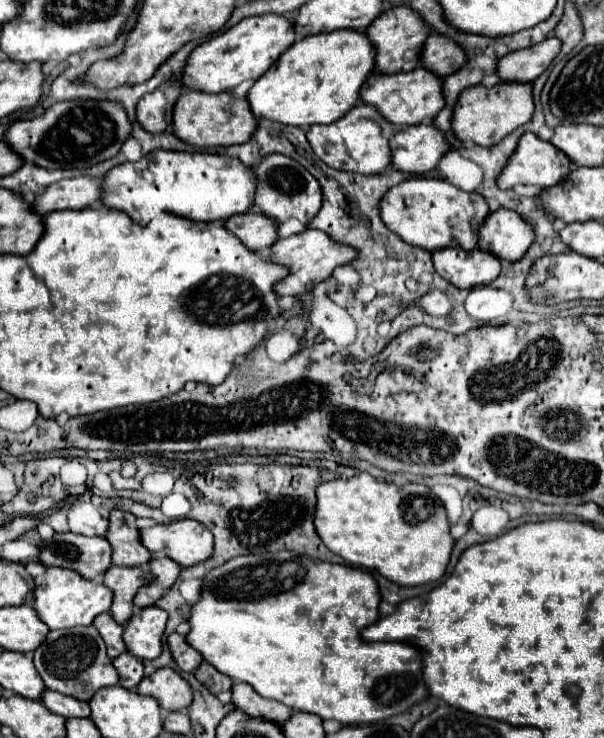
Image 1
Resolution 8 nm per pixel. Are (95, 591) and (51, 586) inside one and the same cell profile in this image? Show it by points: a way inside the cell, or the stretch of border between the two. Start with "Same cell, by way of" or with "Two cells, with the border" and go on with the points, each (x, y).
Same cell, by way of (73, 588)

